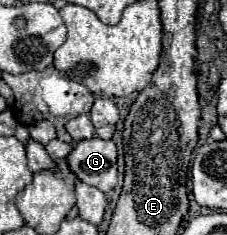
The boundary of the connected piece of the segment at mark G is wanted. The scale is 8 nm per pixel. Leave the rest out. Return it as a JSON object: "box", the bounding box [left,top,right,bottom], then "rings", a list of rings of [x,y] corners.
{"box":[68,137,116,193],"rings":[[[92,137],[78,141],[68,155],[68,165],[82,183],[94,185],[104,193],[116,187],[116,143],[112,139]]]}

